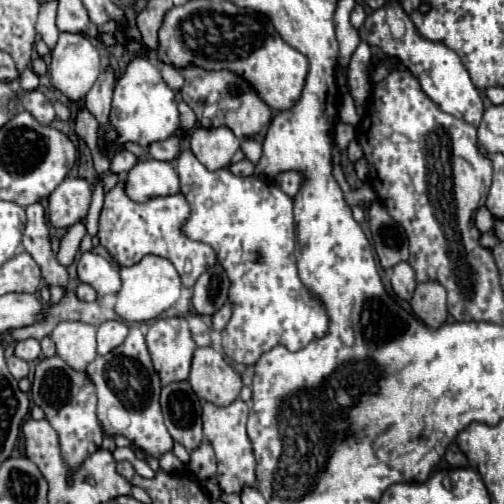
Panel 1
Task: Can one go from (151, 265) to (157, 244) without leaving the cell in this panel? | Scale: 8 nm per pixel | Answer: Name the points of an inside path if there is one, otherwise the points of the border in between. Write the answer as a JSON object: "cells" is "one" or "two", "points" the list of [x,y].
{"cells":"two","points":[[122,266],[135,265],[143,257],[146,257],[146,254],[164,257],[177,270],[179,277],[182,279],[182,288]]}

